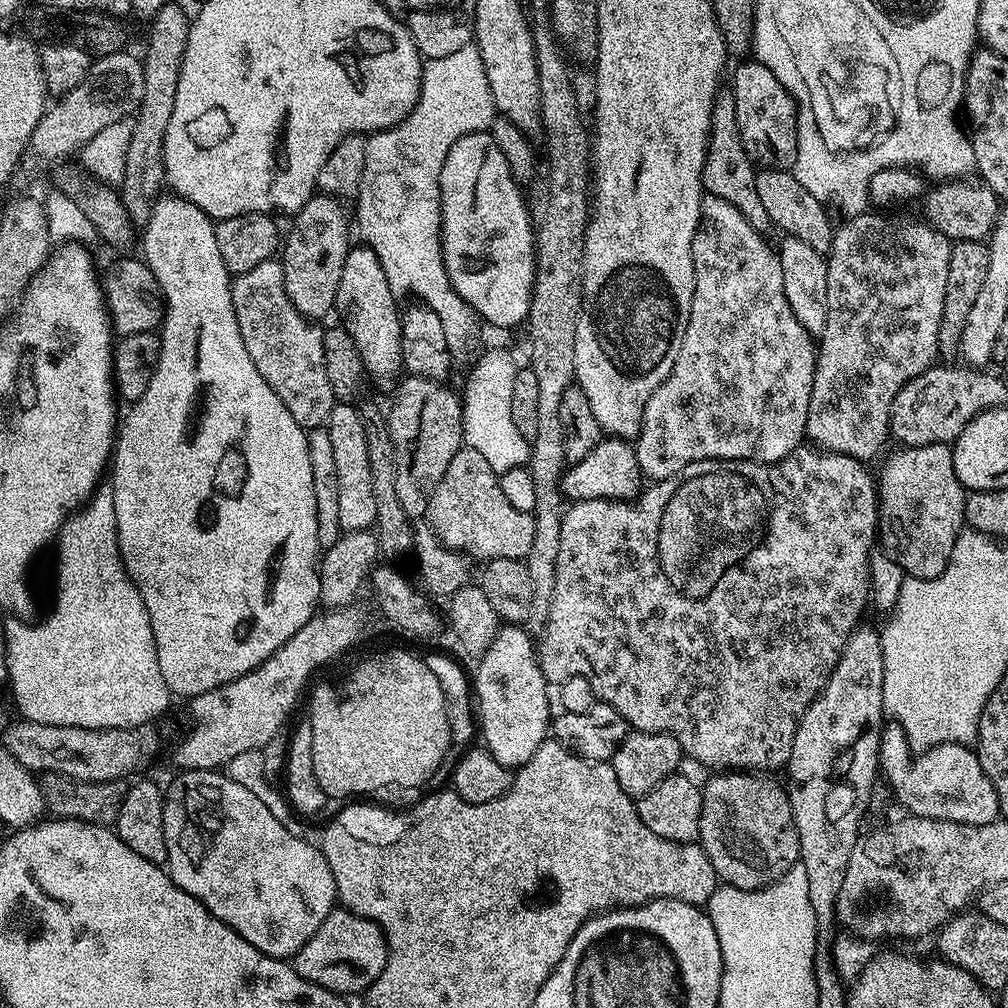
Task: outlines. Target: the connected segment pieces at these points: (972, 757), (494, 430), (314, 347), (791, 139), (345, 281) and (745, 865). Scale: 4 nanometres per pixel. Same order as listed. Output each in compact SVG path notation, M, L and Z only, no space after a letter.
M892 722L882 733L880 755L883 779L885 776L893 794L900 796L905 813L974 826L989 824L1000 816L994 782L986 778L986 770L982 770L975 751L969 745L941 744L939 748L931 748L908 760L910 749L906 734Z
M492 348L489 352L482 352L475 357L476 365L468 376L464 392L462 388L463 443L478 450L478 454L482 454L482 458L486 458L486 462L490 462L490 466L499 474L527 465L530 442L522 438L522 434L518 434L518 426L514 426L514 418L510 414L510 394L514 391L517 361L512 361L511 354L504 348Z
M273 258L258 262L254 270L239 273L232 281L232 305L242 342L246 342L258 374L266 378L270 390L274 390L286 410L294 414L294 422L307 425L308 396L316 392L318 366L324 362L324 328L298 314L290 298L286 298L283 263Z
M748 58L736 68L730 91L742 134L742 146L752 163L764 170L792 170L798 158L798 130L796 129L796 97L789 85L777 73Z
M367 246L359 247L349 247L346 254L346 266L342 266L342 279L338 282L334 312L335 315L340 315L339 323L348 331L350 338L354 338L354 346L362 358L365 373L370 377L371 383L373 380L378 387L391 389L404 367L402 312L396 309L398 297L390 290L386 274L382 274L378 256Z
M724 770L719 774L712 774L708 781L702 784L702 822L700 823L700 839L698 841L704 853L710 858L710 866L714 866L717 881L723 882L730 887L737 887L738 890L756 891L759 888L772 884L775 880L782 878L791 867L798 863L800 858L800 835L798 826L794 826L794 814L790 806L787 787L776 780L767 780L767 775L753 774L748 770Z

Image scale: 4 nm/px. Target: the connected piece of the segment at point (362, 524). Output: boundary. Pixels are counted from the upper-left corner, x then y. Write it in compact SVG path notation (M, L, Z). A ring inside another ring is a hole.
M336 402L333 405L326 427L334 450L334 466L338 470L338 522L344 532L362 532L375 525L378 514L370 478L370 457L366 451L366 430L355 403Z

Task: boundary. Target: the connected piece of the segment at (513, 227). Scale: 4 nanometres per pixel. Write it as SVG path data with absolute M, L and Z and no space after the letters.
M491 131L471 132L446 154L440 179L440 253L452 289L466 301L481 321L496 328L516 328L525 323L532 301L536 273L536 234L530 204L520 193L521 185L510 174L502 150L492 141Z

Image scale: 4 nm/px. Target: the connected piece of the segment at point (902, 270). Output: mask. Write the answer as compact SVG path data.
M865 210L859 216L843 221L845 224L835 229L832 234L832 248L826 253L828 269L826 270L826 326L818 338L816 353L816 373L814 386L810 394L810 410L804 427L807 439L815 447L825 452L837 452L861 462L868 462L871 456L880 452L884 443L889 443L890 410L898 390L906 386L908 380L918 378L927 368L937 363L940 347L938 346L938 330L942 326L942 306L946 302L946 277L950 274L950 254L953 241L934 230L923 219L895 220L892 216L879 216L876 212Z

